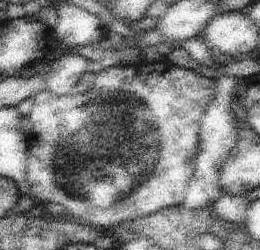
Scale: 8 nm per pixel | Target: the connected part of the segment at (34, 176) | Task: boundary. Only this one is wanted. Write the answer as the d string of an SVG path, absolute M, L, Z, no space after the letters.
M162 55L145 57L136 65L117 65L116 67L102 68L96 74L93 86L82 95L54 95L47 91L34 94L34 105L29 115L33 127L33 136L28 140L28 173L27 180L31 187L31 198L36 204L45 205L56 202L67 208L67 217L75 217L84 224L89 224L97 229L107 232L113 225L130 221L137 217L156 213L161 207L181 205L187 200L190 185L189 180L195 172L195 157L199 152L200 124L210 102L215 98L217 81L206 78L193 70L181 68Z

